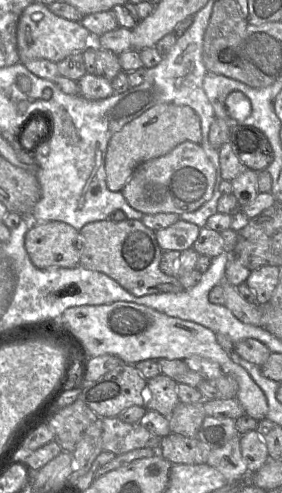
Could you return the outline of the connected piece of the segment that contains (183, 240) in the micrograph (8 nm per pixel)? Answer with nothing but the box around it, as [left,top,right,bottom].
[155,219,199,252]

